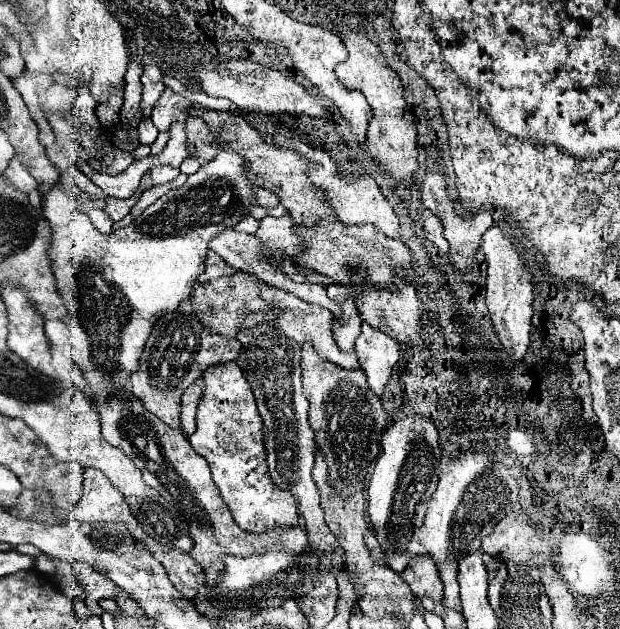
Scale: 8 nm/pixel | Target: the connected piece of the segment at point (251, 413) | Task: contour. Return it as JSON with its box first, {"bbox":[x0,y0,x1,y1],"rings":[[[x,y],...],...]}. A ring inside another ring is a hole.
{"bbox":[188,361,298,533],"rings":[[[228,361],[204,371],[204,381],[206,391],[198,405],[196,431],[188,441],[192,449],[208,461],[212,479],[234,521],[248,533],[264,533],[268,529],[298,525],[298,507],[294,497],[272,485],[268,475],[262,423],[242,369],[236,361]]]}

